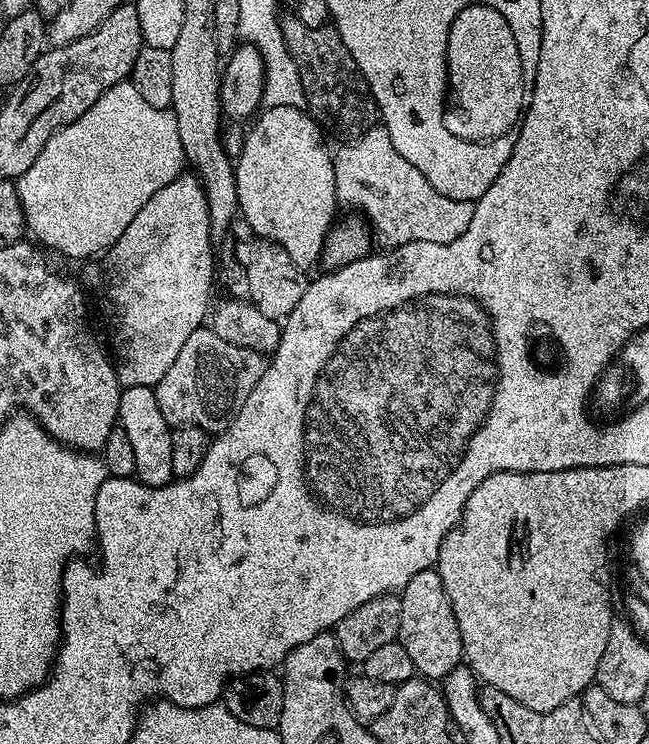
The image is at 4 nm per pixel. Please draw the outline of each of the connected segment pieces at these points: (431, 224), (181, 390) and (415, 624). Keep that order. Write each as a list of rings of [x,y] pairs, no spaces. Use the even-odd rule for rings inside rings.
[[[383,126],[370,127],[358,139],[341,143],[339,147],[332,157],[337,201],[357,208],[356,212],[370,225],[375,243],[381,249],[410,242],[449,244],[470,226],[470,218],[474,218],[473,201],[438,194],[438,190],[426,182],[422,170],[410,166],[410,162],[394,150],[394,142],[390,142],[390,134]]]
[[[202,326],[186,338],[174,366],[166,370],[166,378],[154,385],[158,410],[173,429],[194,426],[209,434],[219,434],[228,427],[238,410],[250,398],[250,390],[262,378],[266,360],[261,353],[239,348],[214,334],[211,327]]]
[[[435,567],[422,570],[406,582],[399,597],[402,618],[398,622],[398,642],[406,654],[410,654],[410,662],[414,662],[416,672],[421,677],[432,682],[443,681],[461,663],[464,647],[450,598],[446,598],[446,590],[442,586],[442,578]]]

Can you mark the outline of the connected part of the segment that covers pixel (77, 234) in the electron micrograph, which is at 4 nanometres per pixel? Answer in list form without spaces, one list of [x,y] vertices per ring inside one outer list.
[[[125,82],[110,86],[82,118],[55,132],[50,142],[42,146],[42,154],[34,158],[34,166],[30,166],[15,185],[20,192],[20,203],[24,205],[27,227],[36,228],[35,239],[41,245],[49,244],[64,256],[92,256],[118,242],[122,230],[134,222],[134,214],[138,214],[162,186],[181,175],[183,168],[180,167],[185,164],[176,117],[167,108],[155,108],[150,102],[144,102],[137,95],[134,84]]]

